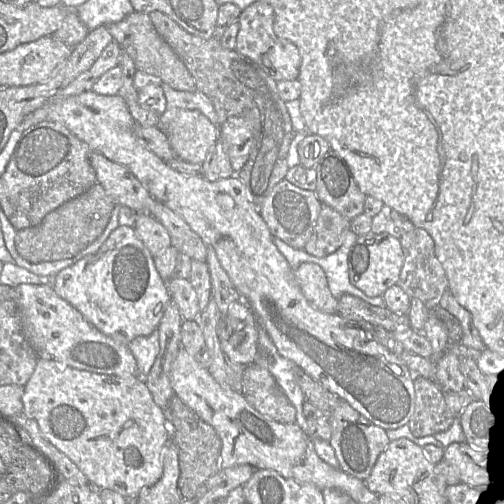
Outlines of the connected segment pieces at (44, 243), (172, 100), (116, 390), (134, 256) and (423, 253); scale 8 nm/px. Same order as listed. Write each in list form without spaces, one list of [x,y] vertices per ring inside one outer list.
[[[96,183],[83,194],[47,214],[37,226],[18,230],[15,248],[30,263],[73,258],[103,233],[115,205],[115,201],[106,194],[104,188]]]
[[[163,82],[161,87],[166,99],[166,109],[182,108],[198,110],[203,113],[213,124],[218,125],[218,115],[212,101],[201,91],[194,92],[178,91]]]
[[[38,358],[35,370],[24,386],[22,402],[24,407],[23,413],[28,418],[37,421],[45,437],[74,462],[79,470],[88,478],[89,483],[96,489],[107,488],[118,492],[125,498],[137,498],[144,488],[154,485],[161,478],[163,473],[162,451],[166,443],[171,440],[171,430],[166,420],[165,410],[154,402],[144,379],[140,378],[138,375],[99,374],[69,367],[54,360]]]
[[[119,225],[110,233],[107,240],[95,253],[84,256],[71,266],[59,271],[51,280],[45,279],[44,282],[50,282],[56,294],[70,303],[74,308],[76,308],[85,317],[85,319],[98,330],[111,337],[115,341],[126,345],[128,345],[134,338],[138,336],[148,336],[156,329],[158,329],[164,311],[171,301],[171,296],[167,288],[167,282],[165,282],[157,272],[154,265],[153,256],[150,254],[149,250],[145,247],[143,242],[138,238],[134,228],[130,226]]]
[[[383,205],[381,211],[372,218],[371,232],[389,233],[397,238],[402,246],[404,262],[397,282],[410,298],[418,298],[424,303],[436,303],[448,289],[448,279],[443,265],[435,253],[431,235],[423,228],[414,225],[407,217],[393,208]]]

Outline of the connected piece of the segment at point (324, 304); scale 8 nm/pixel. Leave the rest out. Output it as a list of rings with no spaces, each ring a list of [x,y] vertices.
[[[302,263],[293,273],[303,295],[314,308],[328,314],[338,312],[338,300],[330,292],[326,275],[318,264]]]

